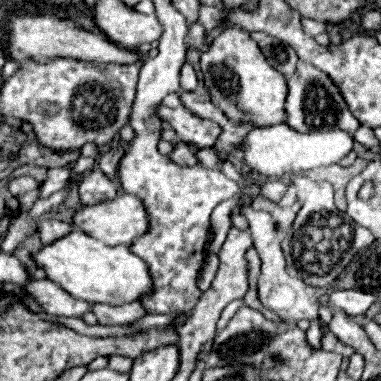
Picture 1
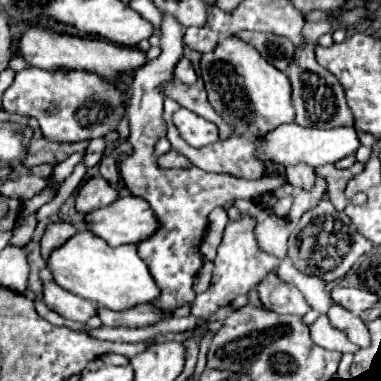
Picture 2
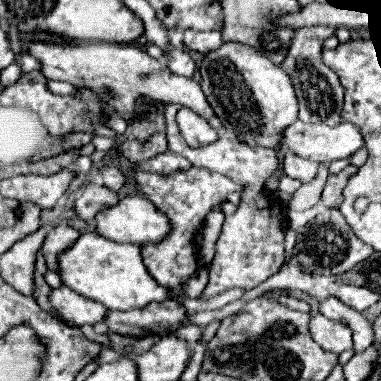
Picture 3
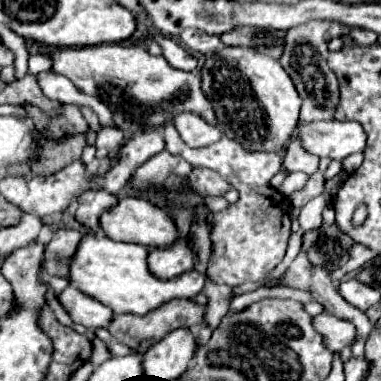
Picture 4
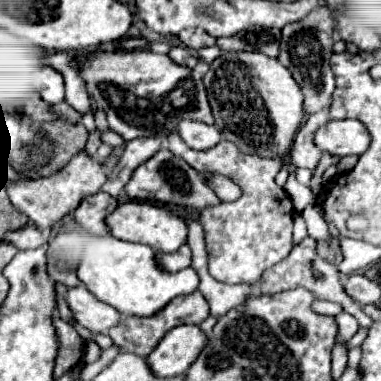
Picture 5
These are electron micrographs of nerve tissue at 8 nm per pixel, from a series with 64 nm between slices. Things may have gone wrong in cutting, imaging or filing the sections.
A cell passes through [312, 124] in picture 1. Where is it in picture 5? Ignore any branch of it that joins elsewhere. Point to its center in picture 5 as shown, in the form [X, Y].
[306, 47]

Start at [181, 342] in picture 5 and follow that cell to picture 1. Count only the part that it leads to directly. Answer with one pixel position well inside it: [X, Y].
[152, 373]

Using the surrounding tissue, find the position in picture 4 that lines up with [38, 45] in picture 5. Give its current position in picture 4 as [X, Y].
[38, 45]

